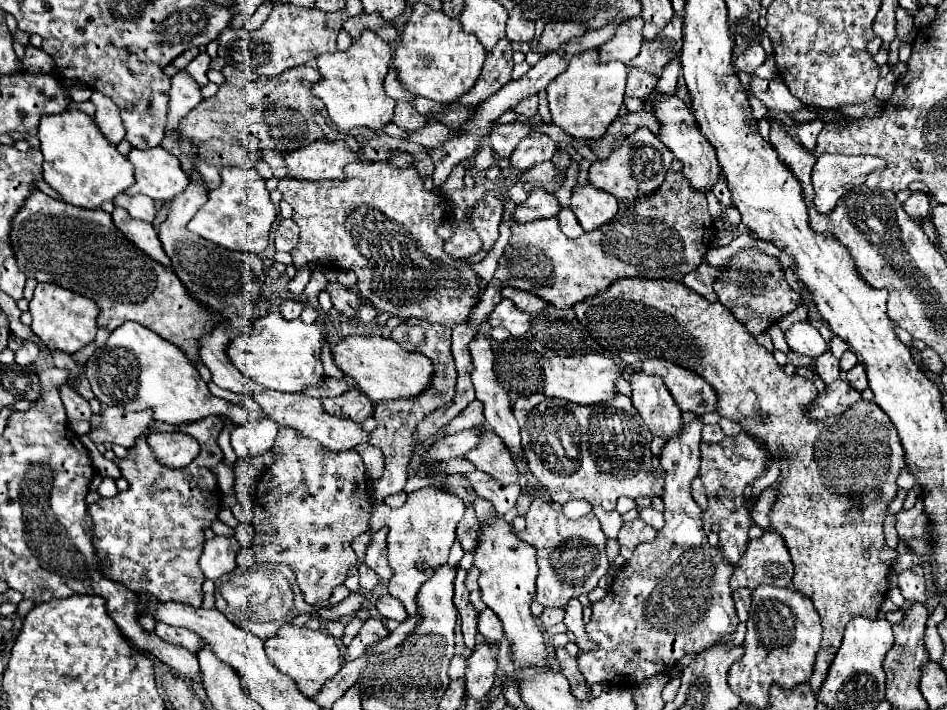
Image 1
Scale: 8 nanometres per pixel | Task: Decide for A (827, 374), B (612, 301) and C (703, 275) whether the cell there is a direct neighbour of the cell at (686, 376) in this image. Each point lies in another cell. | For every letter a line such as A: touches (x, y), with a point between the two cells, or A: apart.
A: apart
B: touches (689, 370)
C: apart

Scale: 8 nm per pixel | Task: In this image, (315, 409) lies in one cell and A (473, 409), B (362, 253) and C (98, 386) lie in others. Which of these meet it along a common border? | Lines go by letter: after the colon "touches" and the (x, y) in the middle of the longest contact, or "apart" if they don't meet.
A: apart
B: apart
C: touches (259, 406)

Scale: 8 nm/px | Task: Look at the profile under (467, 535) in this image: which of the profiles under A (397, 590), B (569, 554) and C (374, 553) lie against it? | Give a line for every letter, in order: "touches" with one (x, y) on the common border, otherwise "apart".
A: touches (459, 521)
B: apart
C: apart

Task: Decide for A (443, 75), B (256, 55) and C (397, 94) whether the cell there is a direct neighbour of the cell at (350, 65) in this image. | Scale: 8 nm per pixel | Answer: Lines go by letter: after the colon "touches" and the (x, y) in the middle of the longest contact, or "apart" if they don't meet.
A: touches (392, 57)
B: touches (324, 54)
C: touches (384, 87)

